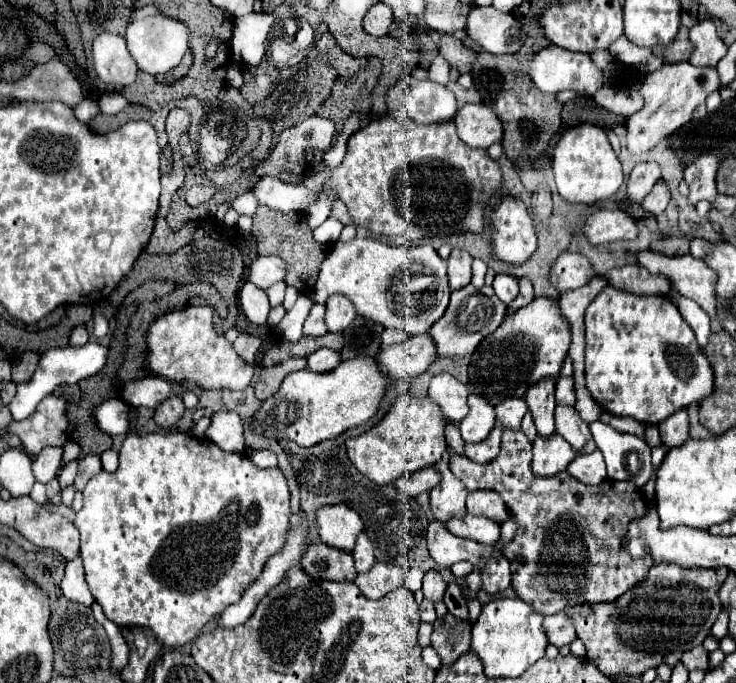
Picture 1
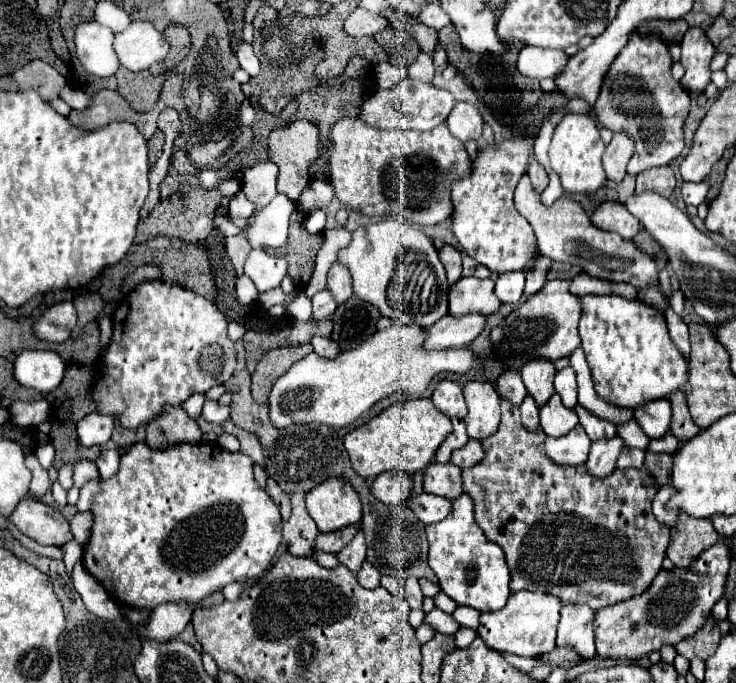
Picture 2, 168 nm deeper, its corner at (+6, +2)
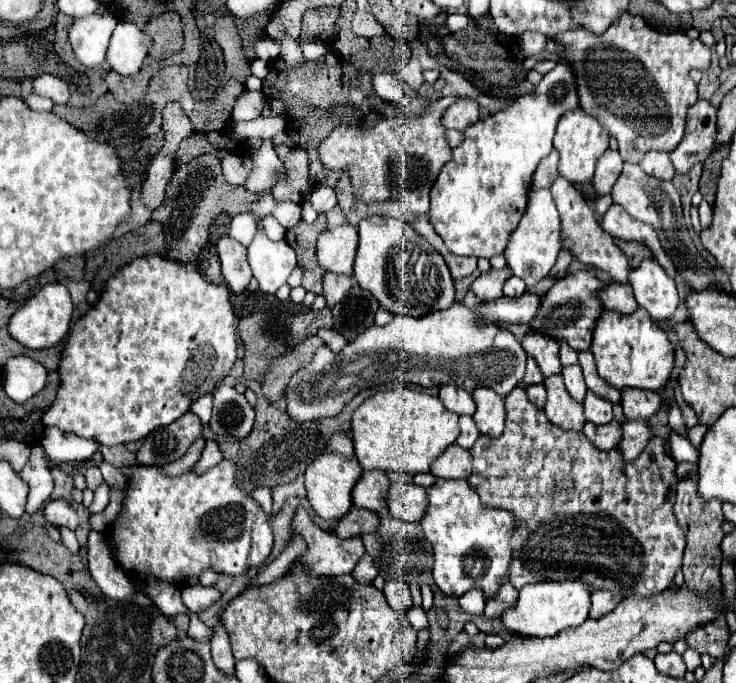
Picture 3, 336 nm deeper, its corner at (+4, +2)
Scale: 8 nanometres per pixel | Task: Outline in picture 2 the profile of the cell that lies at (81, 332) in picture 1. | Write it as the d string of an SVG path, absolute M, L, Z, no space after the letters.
M59 302L43 312L35 322L35 334L47 342L65 342L77 326L77 314L71 302Z

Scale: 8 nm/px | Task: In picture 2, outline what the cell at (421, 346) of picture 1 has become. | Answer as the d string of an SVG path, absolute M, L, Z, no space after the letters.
M469 314L459 320L451 316L443 316L439 322L427 328L427 338L423 342L425 350L447 350L447 348L461 348L467 346L485 324L485 316Z

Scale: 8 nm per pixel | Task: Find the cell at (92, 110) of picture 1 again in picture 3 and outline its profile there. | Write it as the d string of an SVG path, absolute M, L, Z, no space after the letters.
M31 94L23 100L25 100L27 108L31 108L31 110L51 110L53 108L53 102L49 98L41 98L41 96L35 96L35 94Z

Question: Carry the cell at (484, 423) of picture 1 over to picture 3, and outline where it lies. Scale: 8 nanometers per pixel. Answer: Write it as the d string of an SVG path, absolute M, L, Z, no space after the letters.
M491 388L473 390L473 400L477 404L477 412L473 414L477 428L481 434L499 438L505 424L505 402L503 396L493 392Z

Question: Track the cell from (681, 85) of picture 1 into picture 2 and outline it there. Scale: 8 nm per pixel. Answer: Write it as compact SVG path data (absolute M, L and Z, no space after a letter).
M615 132L613 140L609 142L605 154L603 154L603 166L609 180L623 180L627 174L627 162L631 160L635 152L635 140L627 136L627 132Z

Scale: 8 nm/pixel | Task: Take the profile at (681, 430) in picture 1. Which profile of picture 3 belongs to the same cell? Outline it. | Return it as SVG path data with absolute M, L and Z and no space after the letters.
M623 388L621 406L627 420L651 420L661 408L661 398L657 392L641 392L639 388Z

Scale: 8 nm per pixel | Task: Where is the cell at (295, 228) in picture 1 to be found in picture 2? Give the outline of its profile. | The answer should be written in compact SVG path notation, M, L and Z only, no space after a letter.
M295 210L291 216L291 244L285 250L267 250L271 254L283 256L289 264L289 276L293 278L295 286L299 290L305 290L315 268L315 256L319 248L323 246L321 234L309 234L305 230L305 214L301 210Z

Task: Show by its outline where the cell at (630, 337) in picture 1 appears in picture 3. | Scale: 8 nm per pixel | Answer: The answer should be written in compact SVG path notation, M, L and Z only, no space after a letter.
M637 308L631 316L605 310L595 326L591 352L595 354L599 376L605 378L617 390L625 386L641 390L659 390L661 386L665 386L675 362L667 334L651 320L645 308Z

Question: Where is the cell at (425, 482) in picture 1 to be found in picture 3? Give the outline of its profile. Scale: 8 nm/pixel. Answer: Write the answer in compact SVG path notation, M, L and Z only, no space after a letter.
M371 470L371 472L363 472L361 480L357 480L357 484L353 486L353 506L357 508L367 508L367 510L375 510L381 512L389 494L389 478L385 476L385 472L381 470Z

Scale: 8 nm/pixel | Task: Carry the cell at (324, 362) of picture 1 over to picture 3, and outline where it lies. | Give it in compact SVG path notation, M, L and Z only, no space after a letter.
M319 330L319 332L317 332L317 336L319 336L319 338L323 338L323 340L325 340L325 344L327 344L333 352L341 352L341 350L343 350L343 346L347 344L347 342L345 342L345 338L343 338L339 332L335 332L335 330Z

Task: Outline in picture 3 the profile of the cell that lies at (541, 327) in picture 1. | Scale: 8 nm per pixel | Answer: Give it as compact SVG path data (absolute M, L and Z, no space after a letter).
M579 270L579 272L565 274L543 296L543 302L537 310L535 328L541 326L541 332L547 332L555 336L557 340L567 340L569 346L577 352L589 350L589 344L593 340L593 324L597 322L597 316L601 316L603 312L603 304L601 300L597 300L599 288L605 288L605 282L599 280L597 274L591 270Z

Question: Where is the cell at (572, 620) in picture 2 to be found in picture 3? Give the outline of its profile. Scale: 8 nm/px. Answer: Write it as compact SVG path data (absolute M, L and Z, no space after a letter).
M599 590L599 592L593 592L591 596L591 618L601 618L605 614L609 614L619 602L623 600L623 596L615 596L611 590Z

